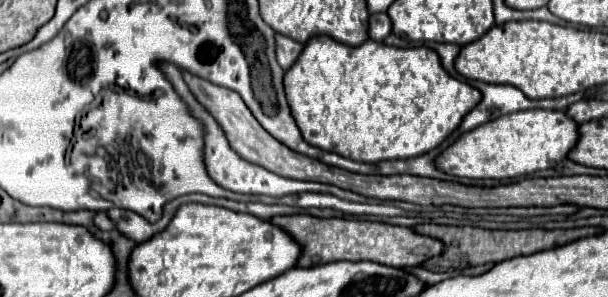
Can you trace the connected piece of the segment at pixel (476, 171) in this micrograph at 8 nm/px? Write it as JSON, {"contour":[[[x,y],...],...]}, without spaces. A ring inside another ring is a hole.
{"contour":[[[521,110],[499,116],[461,134],[437,158],[435,166],[441,172],[471,180],[505,180],[519,178],[539,170],[555,168],[567,158],[567,152],[577,142],[577,124],[559,110]]]}

